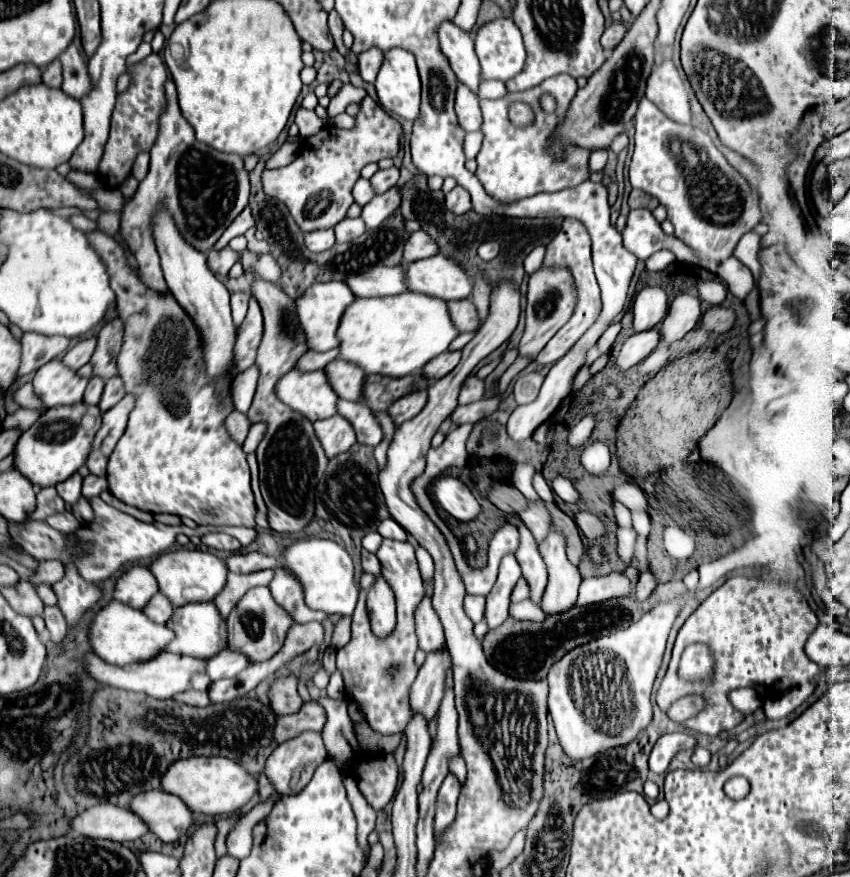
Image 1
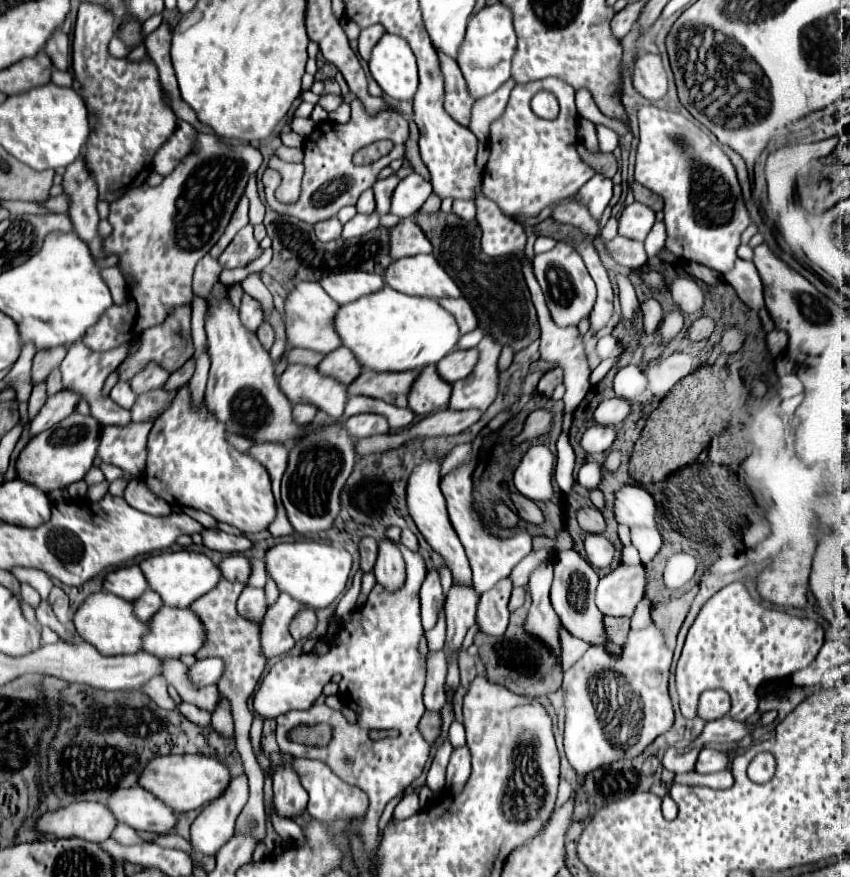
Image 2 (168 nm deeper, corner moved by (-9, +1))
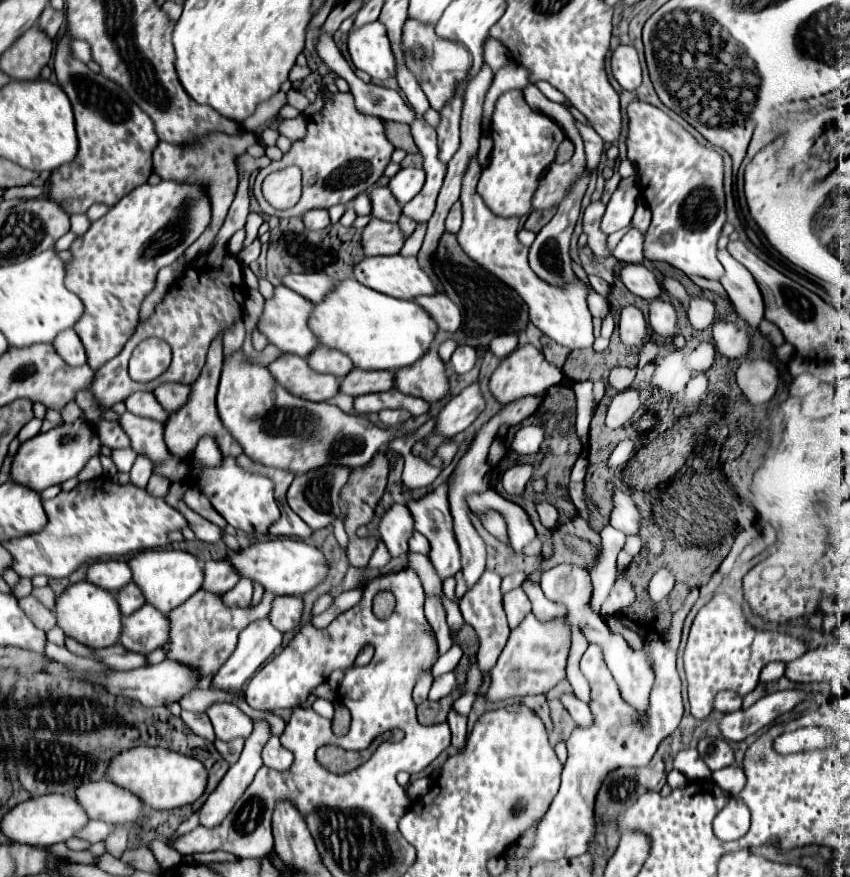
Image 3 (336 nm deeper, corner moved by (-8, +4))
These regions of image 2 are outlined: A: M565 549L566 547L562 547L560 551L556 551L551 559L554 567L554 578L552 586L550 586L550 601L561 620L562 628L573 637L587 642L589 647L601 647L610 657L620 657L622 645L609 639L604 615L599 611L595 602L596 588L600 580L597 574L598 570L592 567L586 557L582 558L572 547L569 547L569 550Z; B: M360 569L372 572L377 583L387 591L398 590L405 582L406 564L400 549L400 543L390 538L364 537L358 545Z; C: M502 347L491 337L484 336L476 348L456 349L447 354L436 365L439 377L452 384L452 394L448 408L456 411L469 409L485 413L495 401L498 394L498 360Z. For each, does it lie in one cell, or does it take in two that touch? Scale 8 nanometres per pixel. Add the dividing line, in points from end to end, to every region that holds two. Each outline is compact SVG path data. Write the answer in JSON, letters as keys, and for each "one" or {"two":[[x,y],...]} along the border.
{"A":"one","B":{"two":[[378,539],[377,556],[372,571]]},"C":{"two":[[476,346],[478,360],[474,367],[467,375],[452,385]]}}

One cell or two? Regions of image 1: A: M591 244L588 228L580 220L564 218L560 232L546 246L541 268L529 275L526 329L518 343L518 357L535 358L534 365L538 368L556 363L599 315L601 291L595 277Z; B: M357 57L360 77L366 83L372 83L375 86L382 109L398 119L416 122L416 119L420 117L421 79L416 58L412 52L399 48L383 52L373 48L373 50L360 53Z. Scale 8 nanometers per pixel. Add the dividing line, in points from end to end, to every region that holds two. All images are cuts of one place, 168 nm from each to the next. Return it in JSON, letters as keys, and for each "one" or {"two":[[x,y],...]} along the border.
{"A":{"two":[[541,268],[564,269],[571,276],[575,298],[567,321],[545,343],[535,358]]},"B":{"two":[[384,52],[383,61],[379,66],[373,84]]}}

